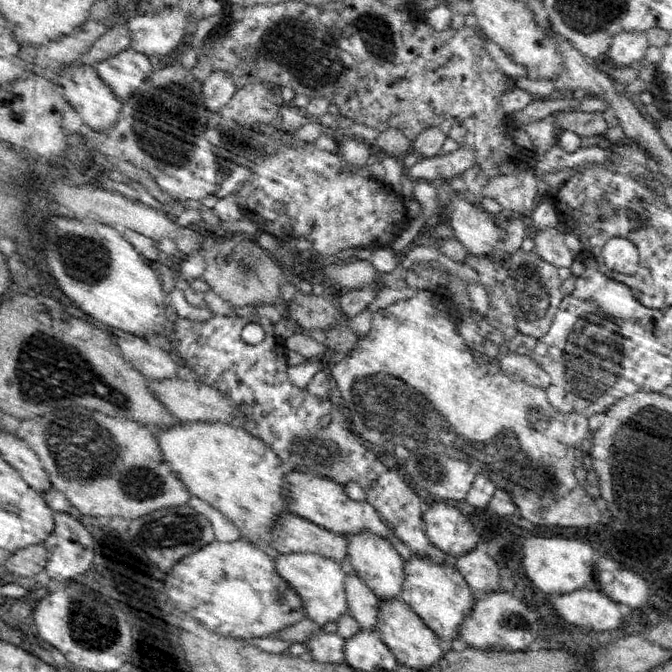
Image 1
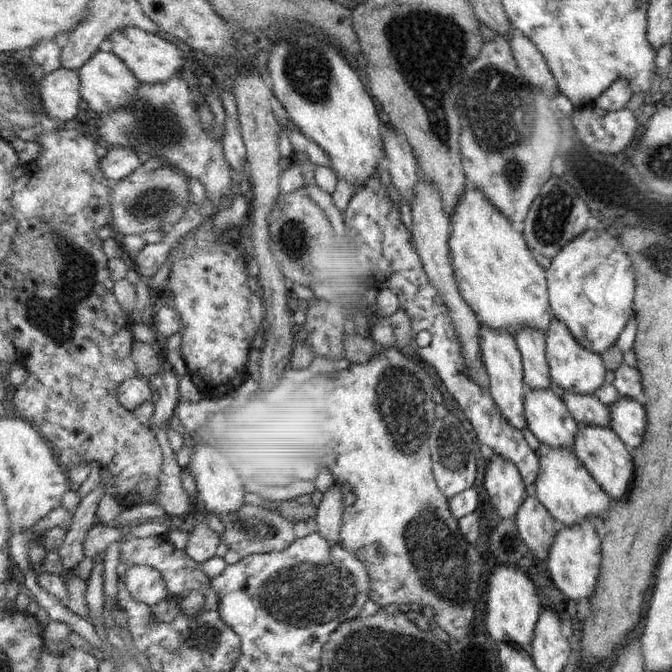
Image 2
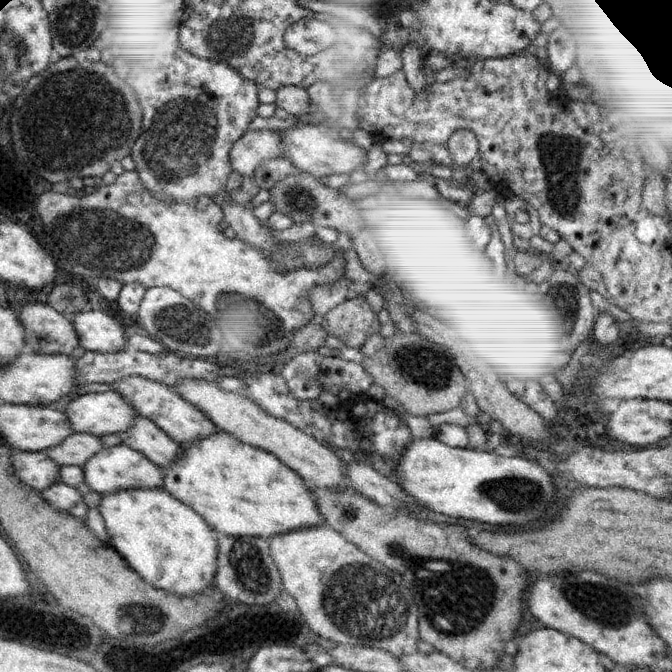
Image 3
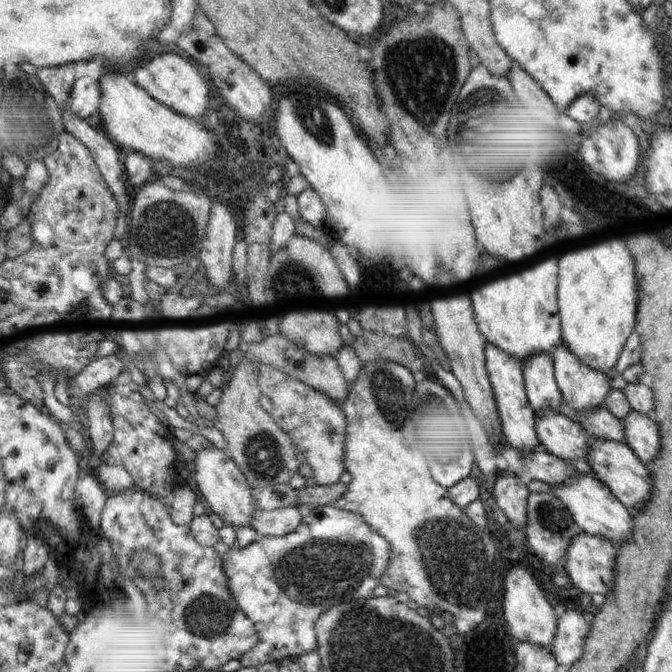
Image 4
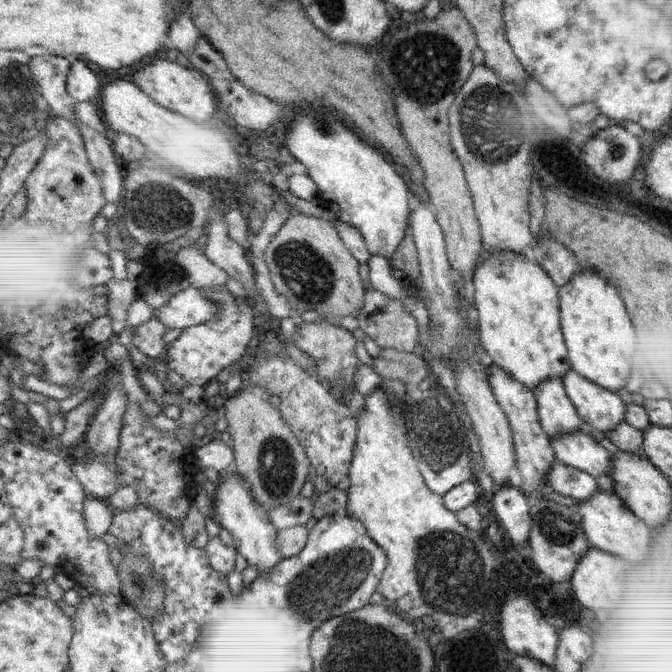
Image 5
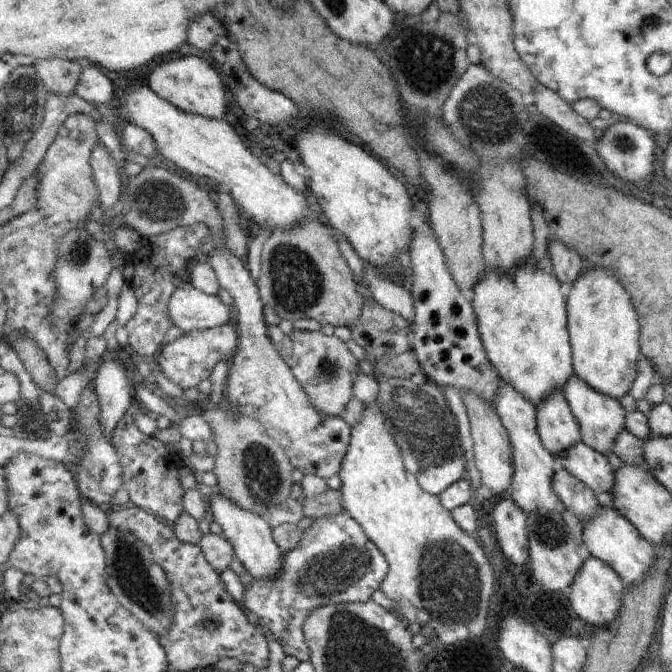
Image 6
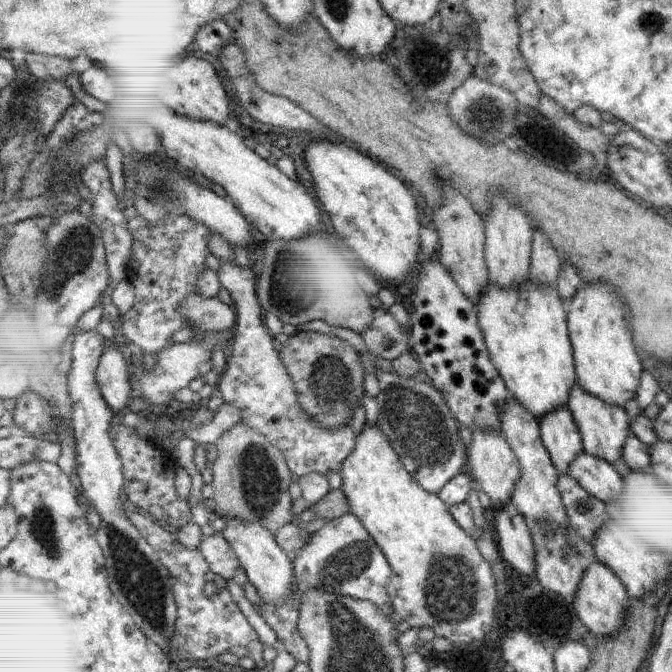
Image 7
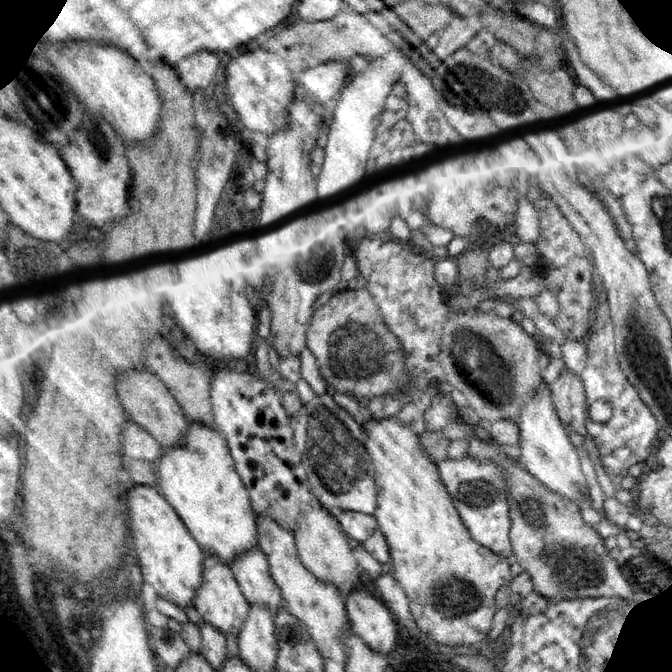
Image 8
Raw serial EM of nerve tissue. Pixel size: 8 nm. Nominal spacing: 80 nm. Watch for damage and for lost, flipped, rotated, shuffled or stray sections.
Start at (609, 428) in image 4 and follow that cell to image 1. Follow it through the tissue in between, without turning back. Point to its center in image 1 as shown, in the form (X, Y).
(364, 605)

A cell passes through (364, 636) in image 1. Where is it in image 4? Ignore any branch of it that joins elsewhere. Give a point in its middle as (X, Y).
(641, 435)

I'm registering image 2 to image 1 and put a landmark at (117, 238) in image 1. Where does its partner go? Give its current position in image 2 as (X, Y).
(281, 92)

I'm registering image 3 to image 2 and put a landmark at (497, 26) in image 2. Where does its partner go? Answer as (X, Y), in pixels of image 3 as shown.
(426, 666)

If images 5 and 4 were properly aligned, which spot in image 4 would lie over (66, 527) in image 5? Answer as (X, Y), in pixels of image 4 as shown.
(60, 510)

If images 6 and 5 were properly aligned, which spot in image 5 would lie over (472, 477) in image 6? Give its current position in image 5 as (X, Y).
(475, 476)

